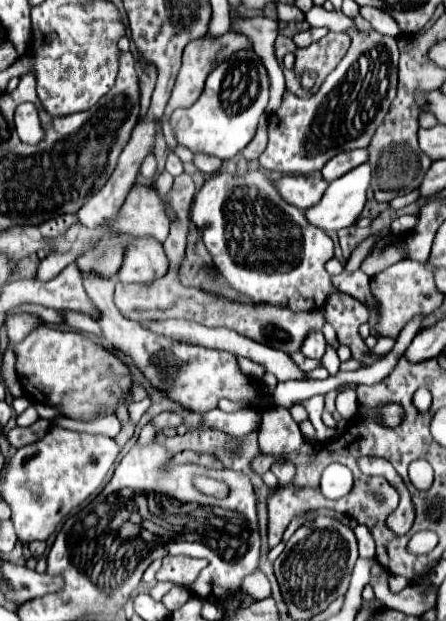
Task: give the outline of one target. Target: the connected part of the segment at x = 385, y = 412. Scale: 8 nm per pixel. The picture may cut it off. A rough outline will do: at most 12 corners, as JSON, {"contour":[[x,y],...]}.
{"contour":[[401,407],[381,409],[381,423],[393,427],[401,419]]}

